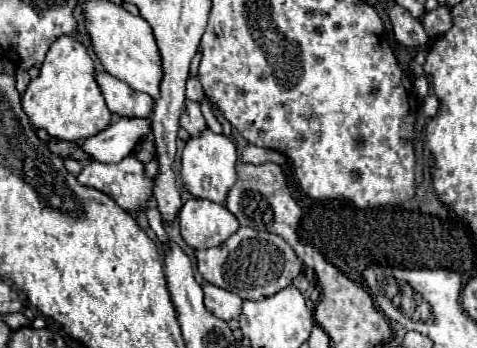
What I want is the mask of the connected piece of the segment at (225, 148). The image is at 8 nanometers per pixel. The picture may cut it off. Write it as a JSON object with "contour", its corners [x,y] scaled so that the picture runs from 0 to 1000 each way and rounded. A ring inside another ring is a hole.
{"contour":[[[442,371],[426,376],[417,394],[405,394],[392,405],[388,434],[384,434],[384,463],[379,463],[379,514],[388,543],[405,566],[438,572],[451,583],[472,583],[480,543],[497,520],[493,497],[493,468],[497,468],[497,434],[484,399],[472,388],[451,388]]]}

